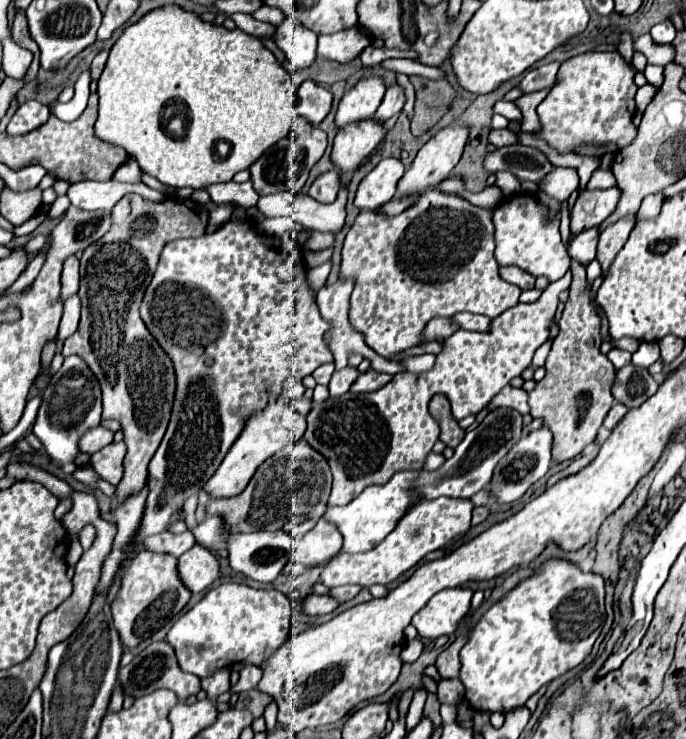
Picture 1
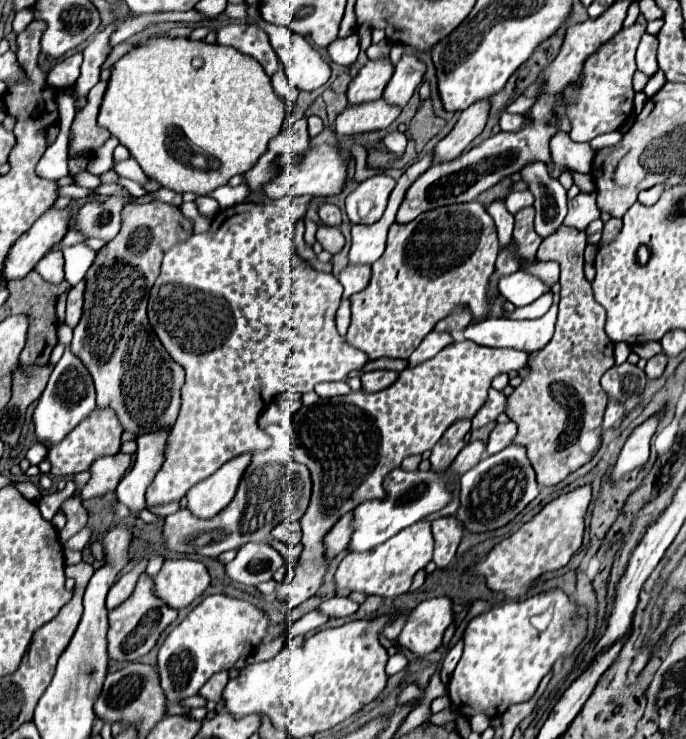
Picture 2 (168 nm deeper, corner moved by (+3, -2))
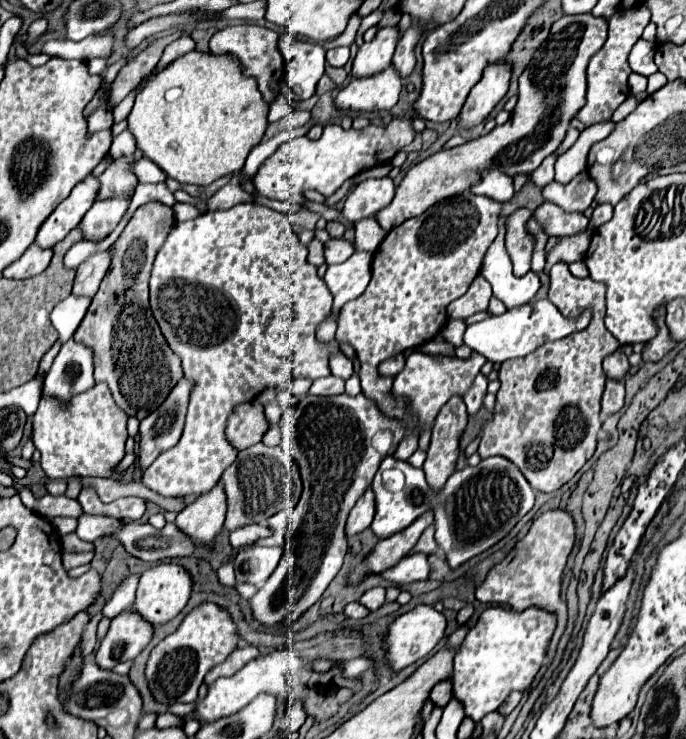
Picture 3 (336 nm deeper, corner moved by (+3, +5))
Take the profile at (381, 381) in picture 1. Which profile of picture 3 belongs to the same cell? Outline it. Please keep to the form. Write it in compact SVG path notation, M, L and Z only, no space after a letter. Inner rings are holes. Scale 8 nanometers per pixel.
M403 353L397 354L379 364L379 374L381 376L397 376L403 370L403 366L405 366L405 357Z

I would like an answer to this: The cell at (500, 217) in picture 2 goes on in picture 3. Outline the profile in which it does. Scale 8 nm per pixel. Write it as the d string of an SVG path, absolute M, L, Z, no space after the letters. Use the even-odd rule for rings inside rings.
M450 319L442 330L445 339L454 346L463 344L463 334L465 332L466 324L464 320Z

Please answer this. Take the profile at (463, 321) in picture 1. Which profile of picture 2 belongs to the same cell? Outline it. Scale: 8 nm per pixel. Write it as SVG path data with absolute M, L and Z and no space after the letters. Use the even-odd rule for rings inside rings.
M553 305L543 317L535 321L485 319L477 325L469 325L463 331L463 337L483 347L495 347L495 349L507 347L531 355L551 341L555 319L557 319L557 307Z

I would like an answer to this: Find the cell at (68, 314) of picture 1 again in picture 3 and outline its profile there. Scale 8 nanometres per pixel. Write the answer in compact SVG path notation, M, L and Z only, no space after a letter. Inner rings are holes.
M109 250L87 258L77 268L77 276L75 276L75 284L73 284L73 296L93 298L107 268L109 268Z

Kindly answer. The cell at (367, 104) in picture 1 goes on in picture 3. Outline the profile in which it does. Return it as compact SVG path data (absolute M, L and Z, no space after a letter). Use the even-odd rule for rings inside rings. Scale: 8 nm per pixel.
M397 26L381 28L371 42L367 42L359 48L359 52L353 60L351 76L369 78L369 76L375 76L375 74L387 70L391 66L391 58L393 58L393 50L395 50L397 42L399 42Z

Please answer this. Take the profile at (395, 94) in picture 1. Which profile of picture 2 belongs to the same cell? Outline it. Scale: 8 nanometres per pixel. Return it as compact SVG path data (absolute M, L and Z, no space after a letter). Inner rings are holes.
M405 53L399 63L395 65L395 73L383 93L383 99L391 105L407 105L415 89L421 85L425 75L425 63L415 59L415 55Z

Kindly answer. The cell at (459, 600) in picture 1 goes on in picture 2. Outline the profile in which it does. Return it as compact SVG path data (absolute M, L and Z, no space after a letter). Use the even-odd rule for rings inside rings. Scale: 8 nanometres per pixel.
M449 597L425 599L407 617L397 643L417 657L425 657L441 645L443 633L451 623L453 613Z

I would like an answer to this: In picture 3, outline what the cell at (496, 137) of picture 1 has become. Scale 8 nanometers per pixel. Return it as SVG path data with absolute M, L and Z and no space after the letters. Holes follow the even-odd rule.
M573 14L563 16L551 26L551 36L547 44L535 52L531 64L521 74L519 102L511 118L503 126L495 126L489 134L479 136L451 150L441 150L427 160L413 166L401 180L395 200L375 216L379 224L389 232L403 220L423 214L429 206L443 198L461 194L481 180L481 172L497 168L507 176L531 174L545 156L555 152L565 138L569 120L585 104L587 90L587 66L591 56L595 56L607 38L607 20L593 14Z

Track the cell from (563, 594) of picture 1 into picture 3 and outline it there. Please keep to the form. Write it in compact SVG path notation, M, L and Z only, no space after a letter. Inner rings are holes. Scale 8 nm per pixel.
M489 606L481 612L477 624L467 632L453 658L453 698L461 702L469 718L479 722L483 716L496 711L511 692L529 688L545 662L555 624L557 616L543 608L515 612L511 608Z

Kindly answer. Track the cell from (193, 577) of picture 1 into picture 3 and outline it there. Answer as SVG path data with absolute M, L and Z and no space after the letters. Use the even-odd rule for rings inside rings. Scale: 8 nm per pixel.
M159 562L157 566L143 572L143 576L139 580L135 604L131 608L137 610L145 620L151 620L151 624L155 624L155 628L157 628L157 626L169 622L171 618L175 618L185 608L185 604L191 596L191 590L193 590L193 576L181 564Z

